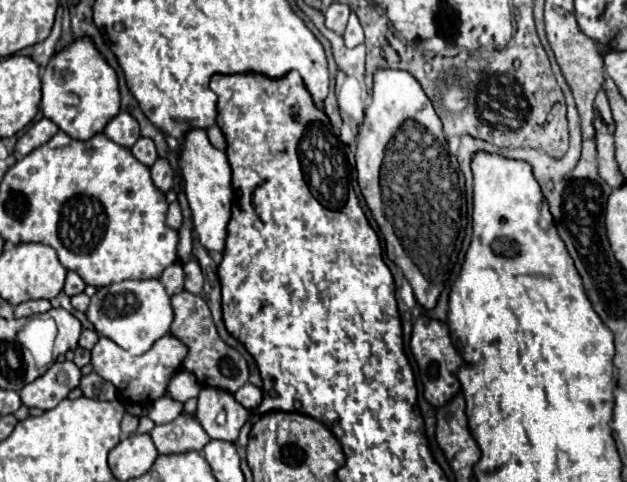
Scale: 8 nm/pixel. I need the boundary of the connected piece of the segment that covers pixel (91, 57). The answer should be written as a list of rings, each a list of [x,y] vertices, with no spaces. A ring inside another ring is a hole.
[[[90,38],[74,40],[64,52],[54,54],[42,76],[42,114],[74,140],[90,140],[104,132],[108,122],[120,112],[116,72],[94,48]]]

